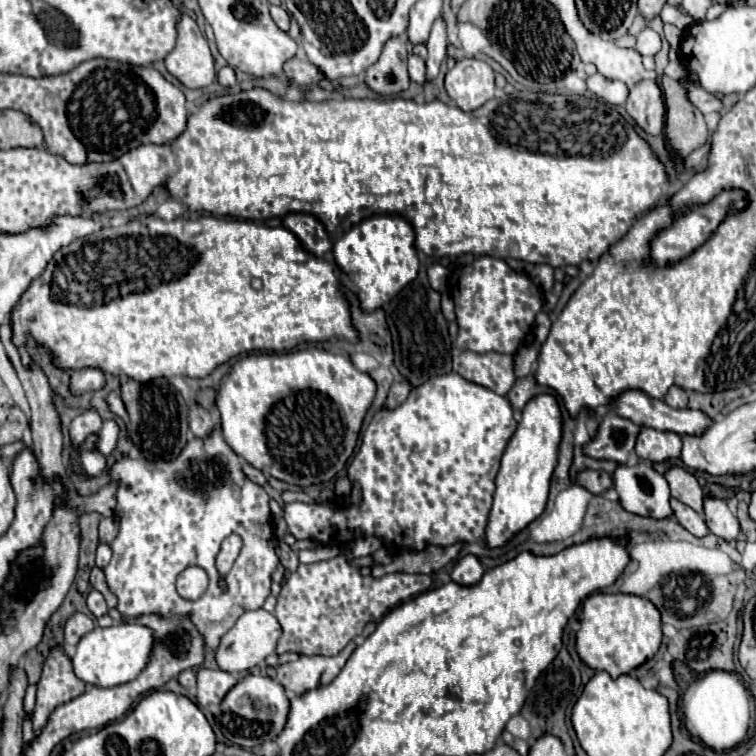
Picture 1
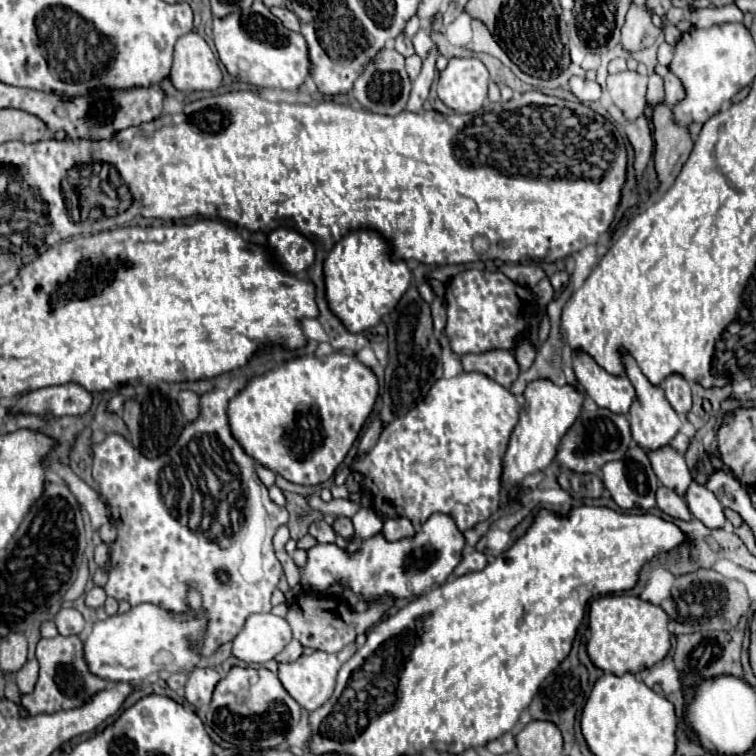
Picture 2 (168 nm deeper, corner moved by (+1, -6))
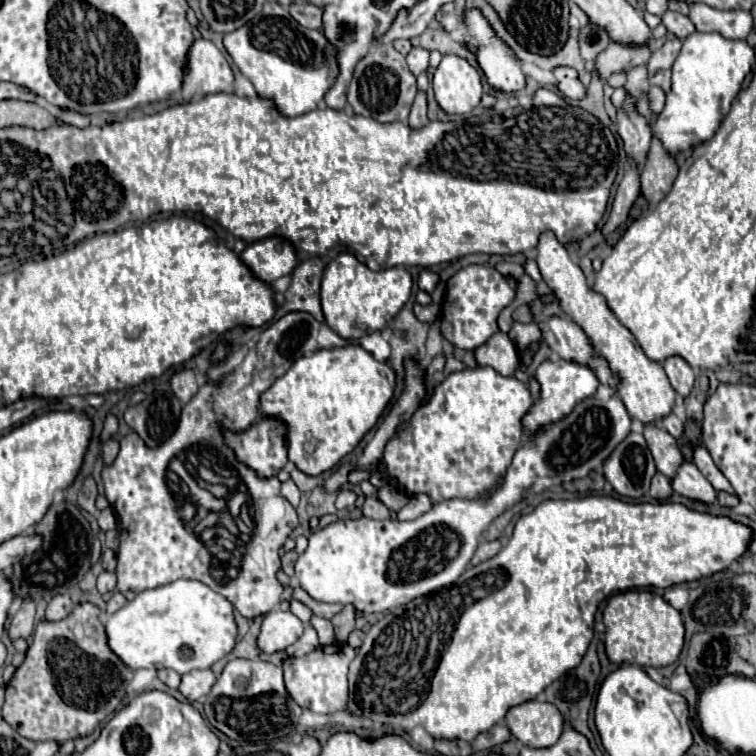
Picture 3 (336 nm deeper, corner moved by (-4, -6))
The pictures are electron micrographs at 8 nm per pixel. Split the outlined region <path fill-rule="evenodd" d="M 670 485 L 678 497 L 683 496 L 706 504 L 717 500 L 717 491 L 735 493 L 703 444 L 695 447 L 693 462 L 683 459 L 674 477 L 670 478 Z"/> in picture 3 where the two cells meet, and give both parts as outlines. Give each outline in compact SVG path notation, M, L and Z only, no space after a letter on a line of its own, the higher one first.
M698 444L697 447L695 447L693 452L693 462L694 465L698 467L698 470L700 470L700 473L708 479L708 482L711 483L715 491L735 493L734 488L732 488L732 485L729 483L728 479L724 477L722 471L716 467L714 460L703 444Z
M685 458L679 465L674 477L670 478L670 485L678 497L686 497L690 500L698 500L710 504L717 500L717 491L714 490L708 479L700 473L694 462Z

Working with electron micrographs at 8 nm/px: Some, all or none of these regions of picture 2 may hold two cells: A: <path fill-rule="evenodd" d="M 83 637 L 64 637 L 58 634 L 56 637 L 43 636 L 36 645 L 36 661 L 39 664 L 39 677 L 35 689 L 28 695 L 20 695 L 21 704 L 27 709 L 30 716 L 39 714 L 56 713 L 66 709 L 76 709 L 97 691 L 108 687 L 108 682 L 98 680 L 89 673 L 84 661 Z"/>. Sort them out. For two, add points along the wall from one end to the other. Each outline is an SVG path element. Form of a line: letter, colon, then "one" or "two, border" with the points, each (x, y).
A: one

